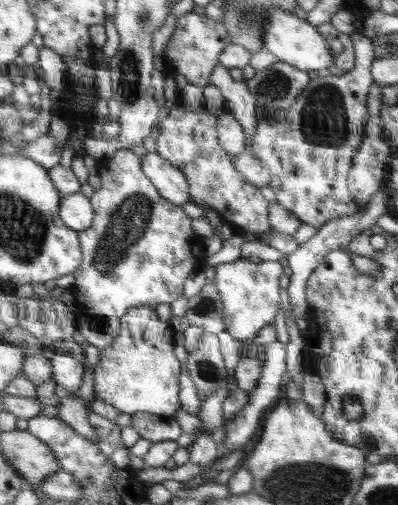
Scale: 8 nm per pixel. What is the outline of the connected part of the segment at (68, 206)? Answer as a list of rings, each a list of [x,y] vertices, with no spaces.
[[[80,192],[71,193],[62,196],[58,216],[67,228],[79,232],[90,227],[94,210],[89,197]]]

